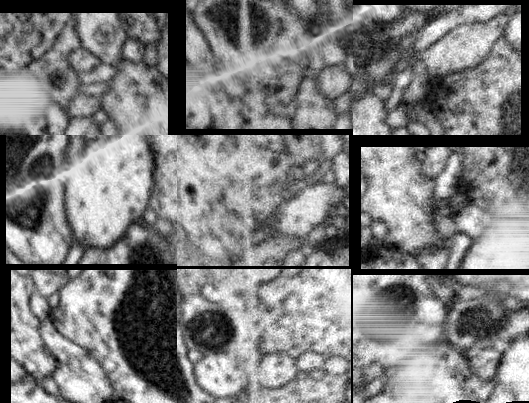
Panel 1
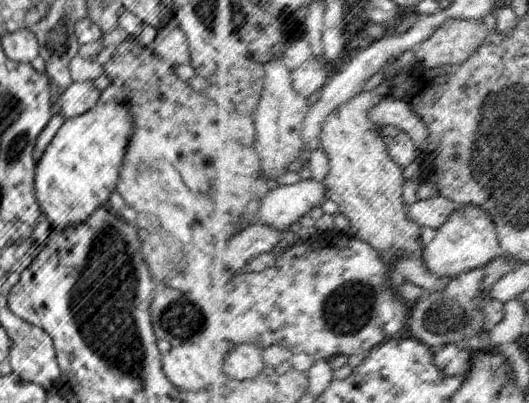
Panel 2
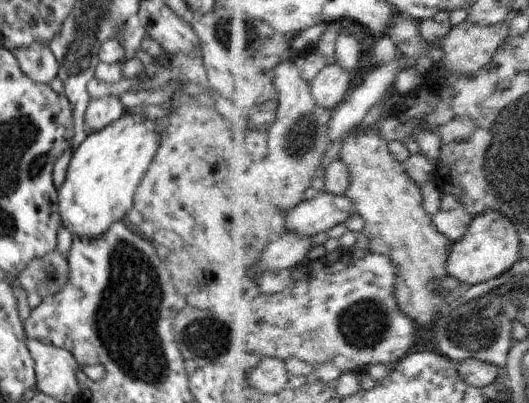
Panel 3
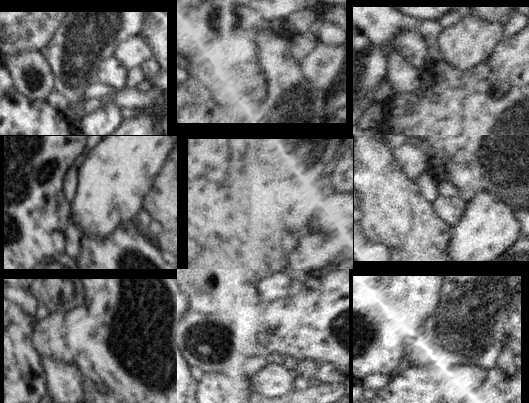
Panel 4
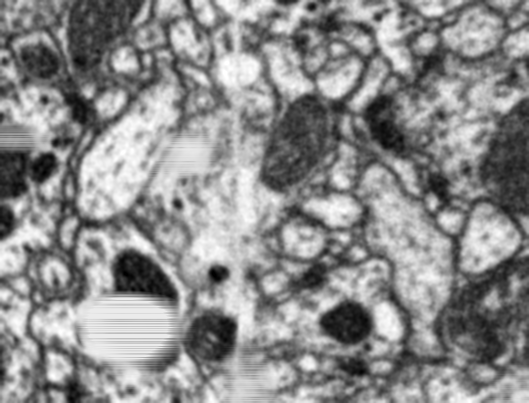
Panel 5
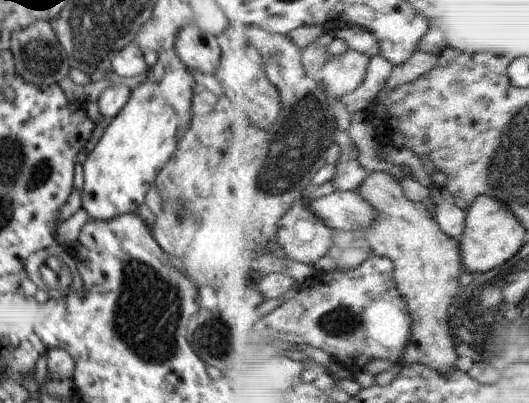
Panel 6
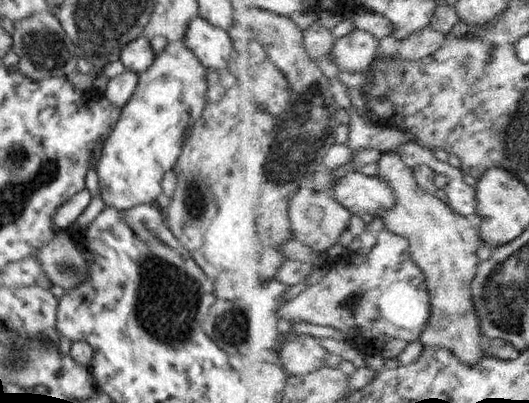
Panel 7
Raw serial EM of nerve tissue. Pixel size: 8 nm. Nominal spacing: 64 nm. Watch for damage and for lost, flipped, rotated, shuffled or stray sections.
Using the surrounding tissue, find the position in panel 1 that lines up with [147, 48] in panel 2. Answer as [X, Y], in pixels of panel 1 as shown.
[152, 78]

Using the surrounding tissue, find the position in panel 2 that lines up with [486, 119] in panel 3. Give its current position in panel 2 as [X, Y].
[470, 108]

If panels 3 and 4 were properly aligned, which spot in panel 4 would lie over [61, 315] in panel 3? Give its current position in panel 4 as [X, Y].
[68, 329]

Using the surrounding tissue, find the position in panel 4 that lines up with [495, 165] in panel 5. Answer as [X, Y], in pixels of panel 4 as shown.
[492, 152]

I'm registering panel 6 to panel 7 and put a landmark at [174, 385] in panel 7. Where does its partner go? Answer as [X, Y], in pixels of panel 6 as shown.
[156, 395]

